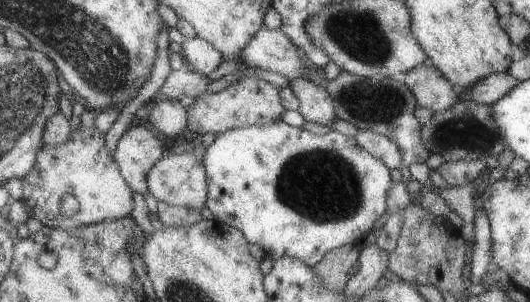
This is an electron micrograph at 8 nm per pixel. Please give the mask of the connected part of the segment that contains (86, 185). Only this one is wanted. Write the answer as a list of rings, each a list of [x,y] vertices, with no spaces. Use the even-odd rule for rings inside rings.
[[[80,123],[75,129],[68,131],[67,137],[60,144],[55,147],[43,145],[39,151],[36,151],[34,166],[21,178],[22,198],[20,201],[29,217],[37,219],[42,226],[48,228],[70,230],[100,221],[118,220],[129,216],[131,205],[133,205],[132,189],[123,179],[112,154],[107,152],[103,138],[104,135],[97,131],[94,125],[85,127]],[[65,194],[73,195],[78,201],[77,213],[69,218],[59,212],[59,199]]]

